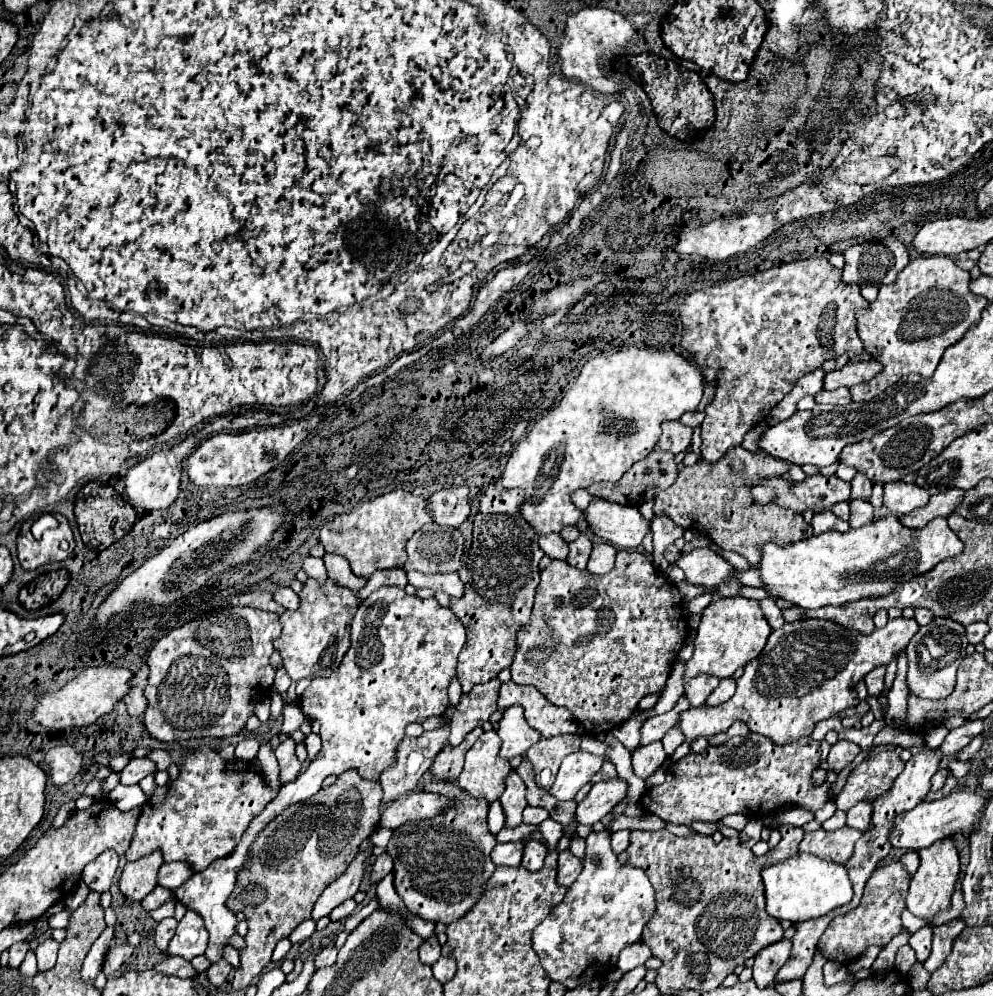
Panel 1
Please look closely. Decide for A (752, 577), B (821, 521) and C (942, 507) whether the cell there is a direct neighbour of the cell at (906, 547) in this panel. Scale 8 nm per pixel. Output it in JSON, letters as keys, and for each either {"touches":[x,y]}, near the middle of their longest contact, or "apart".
{"A":{"touches":[760,577]},"B":{"touches":[832,530]},"C":{"touches":[919,527]}}

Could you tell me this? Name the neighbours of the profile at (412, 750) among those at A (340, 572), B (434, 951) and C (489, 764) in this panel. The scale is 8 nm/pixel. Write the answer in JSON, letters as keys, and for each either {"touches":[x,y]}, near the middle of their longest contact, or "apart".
{"A":"apart","B":"apart","C":"apart"}

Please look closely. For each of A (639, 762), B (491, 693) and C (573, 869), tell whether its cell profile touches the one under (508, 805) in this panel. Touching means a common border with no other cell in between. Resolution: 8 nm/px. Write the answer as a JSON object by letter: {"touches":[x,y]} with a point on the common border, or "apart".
{"A":"apart","B":"apart","C":"apart"}

